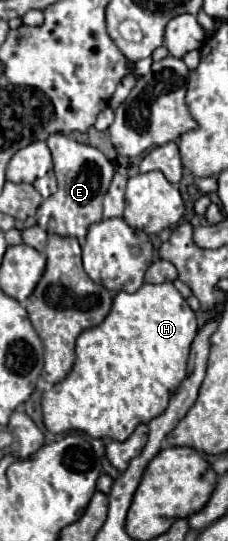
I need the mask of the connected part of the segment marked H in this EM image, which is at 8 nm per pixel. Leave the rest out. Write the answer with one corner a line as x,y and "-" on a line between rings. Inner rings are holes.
172,282
142,284
142,288
134,294
118,292
104,322
84,330
78,336
72,372
62,382
54,384
52,390
42,394
46,428
52,434
86,432
92,438
110,438
122,442
140,422
150,422
166,410
172,392
186,378
186,362
196,330
196,314

